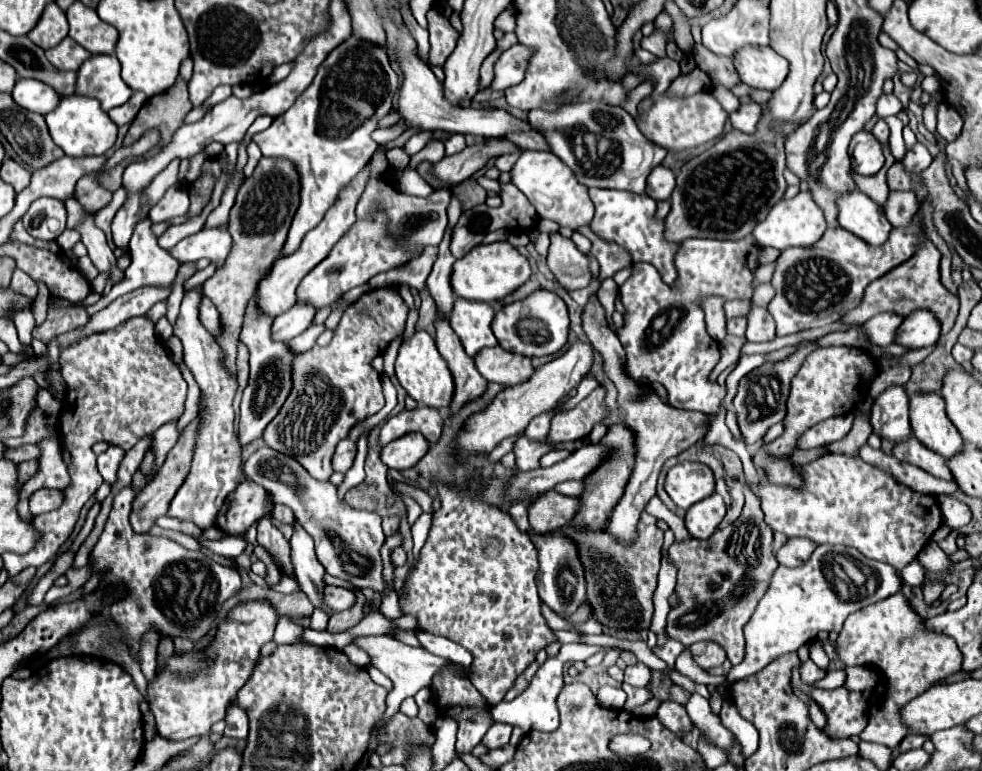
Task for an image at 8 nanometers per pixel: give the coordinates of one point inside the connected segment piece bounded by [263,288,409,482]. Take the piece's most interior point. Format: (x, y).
(334, 388)

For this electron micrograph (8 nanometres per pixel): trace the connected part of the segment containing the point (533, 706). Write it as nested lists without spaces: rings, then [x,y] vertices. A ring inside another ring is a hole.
[[[563,644],[559,654],[553,658],[547,658],[545,664],[537,670],[537,674],[533,676],[533,682],[529,684],[529,688],[519,694],[515,700],[511,702],[499,702],[497,706],[493,706],[489,712],[493,714],[493,722],[507,722],[511,726],[521,726],[525,732],[529,730],[539,730],[539,732],[553,732],[559,726],[559,712],[555,706],[555,700],[563,688],[563,664],[567,660],[587,660],[591,654],[599,652],[601,646],[583,646],[583,644]]]

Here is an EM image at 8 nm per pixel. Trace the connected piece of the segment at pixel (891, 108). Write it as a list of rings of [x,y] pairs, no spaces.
[[[889,94],[889,96],[881,96],[881,98],[879,98],[879,108],[877,108],[879,118],[899,114],[901,110],[903,110],[903,106],[901,106],[901,102],[899,102],[893,94]]]

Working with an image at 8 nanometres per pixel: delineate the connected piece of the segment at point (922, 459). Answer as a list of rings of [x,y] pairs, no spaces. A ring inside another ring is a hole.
[[[911,436],[911,438],[903,440],[903,442],[893,444],[891,454],[893,454],[897,460],[915,464],[915,466],[927,470],[929,474],[933,474],[933,476],[937,476],[937,478],[953,480],[951,474],[949,474],[949,468],[945,466],[945,458],[939,456],[939,454],[933,454],[933,450],[925,448],[915,436]]]

